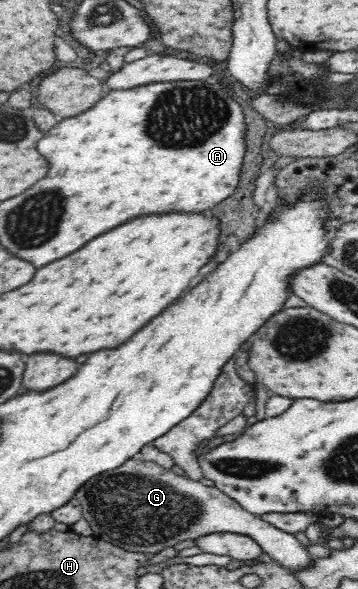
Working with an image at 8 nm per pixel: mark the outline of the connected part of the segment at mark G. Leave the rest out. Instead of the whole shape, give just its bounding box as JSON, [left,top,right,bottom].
[75,458,312,573]

